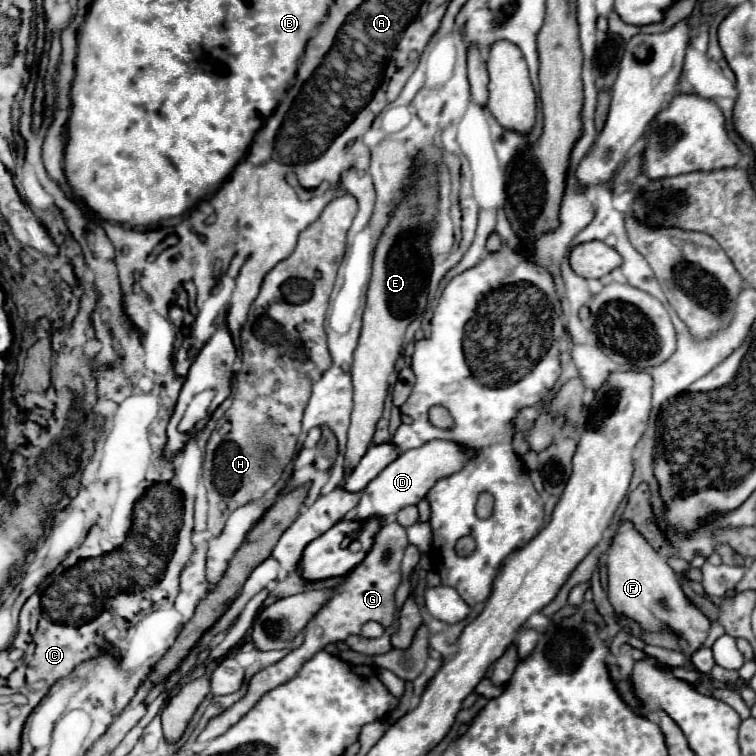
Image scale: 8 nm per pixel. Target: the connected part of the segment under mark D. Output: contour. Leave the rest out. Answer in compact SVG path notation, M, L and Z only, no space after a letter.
M433 440L433 442L423 444L421 448L413 448L413 450L403 452L395 462L391 462L381 472L381 476L377 476L361 492L359 504L355 506L355 520L357 522L369 522L371 518L389 520L401 508L417 506L439 478L459 472L467 460L469 460L469 452L465 452L461 446L457 446L453 442L445 442L445 440Z

